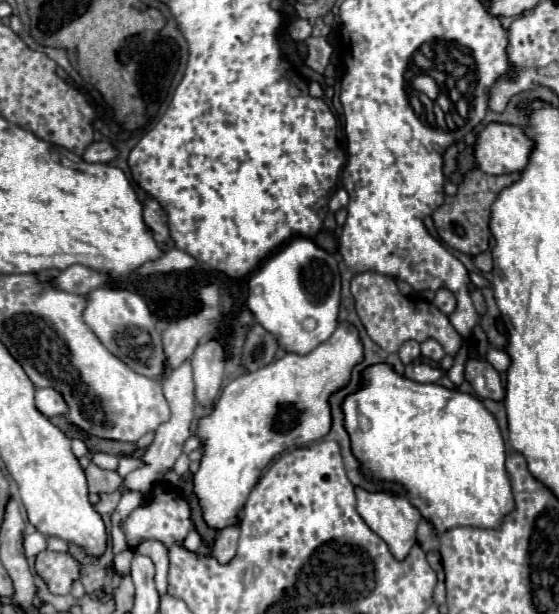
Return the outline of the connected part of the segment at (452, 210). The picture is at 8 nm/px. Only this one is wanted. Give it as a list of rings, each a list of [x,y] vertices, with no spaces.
[[[478,168],[470,170],[466,174],[462,186],[458,188],[456,196],[446,196],[446,202],[432,214],[438,236],[450,248],[460,250],[470,256],[476,256],[476,254],[488,250],[488,244],[490,244],[490,204],[494,204],[494,200],[498,198],[498,192],[502,192],[502,188],[508,188],[510,184],[514,184],[514,180],[518,180],[518,176],[520,176],[520,172],[490,176]]]

